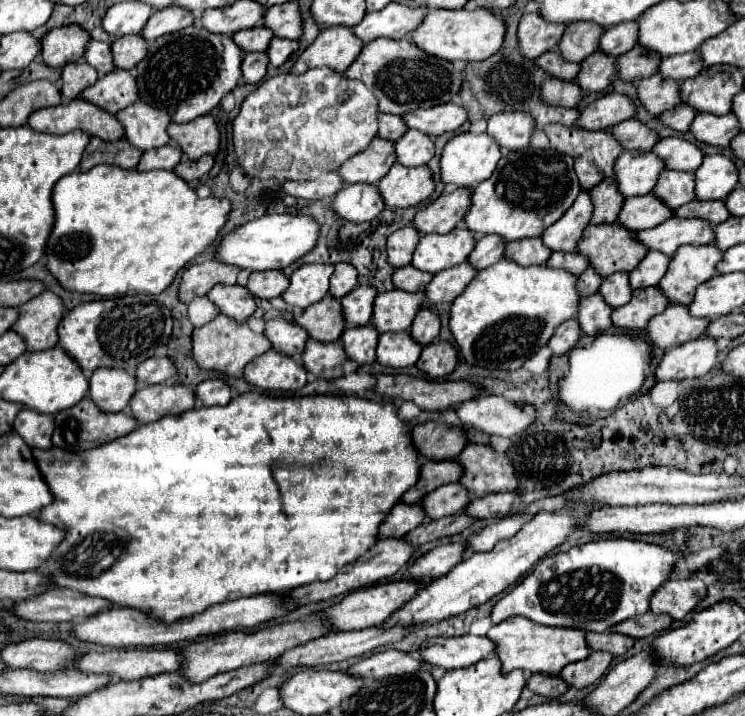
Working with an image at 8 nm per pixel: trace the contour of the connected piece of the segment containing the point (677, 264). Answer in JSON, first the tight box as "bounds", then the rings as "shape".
{"bounds":[658,246,722,304],"shape":[[[682,246],[670,258],[668,272],[660,280],[658,288],[674,304],[690,304],[698,284],[710,280],[716,270],[716,262],[722,258],[722,252],[708,246]]]}

